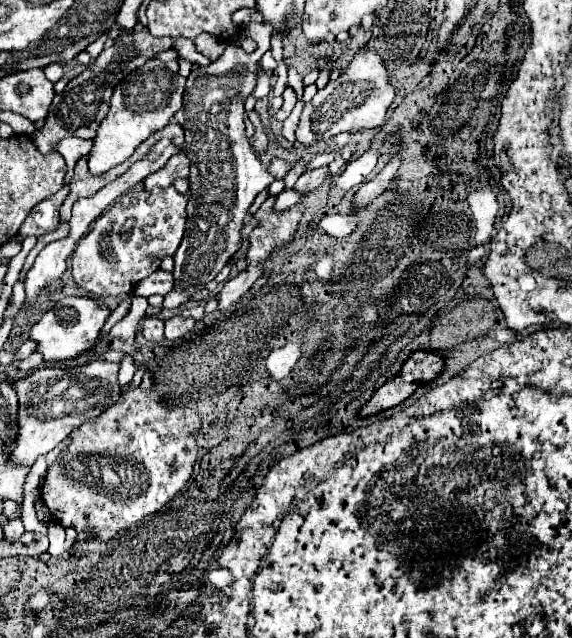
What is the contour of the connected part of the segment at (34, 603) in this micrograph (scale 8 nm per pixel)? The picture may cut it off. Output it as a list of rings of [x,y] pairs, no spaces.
[[[44,590],[44,592],[34,594],[34,596],[26,602],[24,612],[26,612],[26,614],[30,614],[30,612],[38,612],[38,610],[42,610],[46,604],[48,604],[48,592]]]

